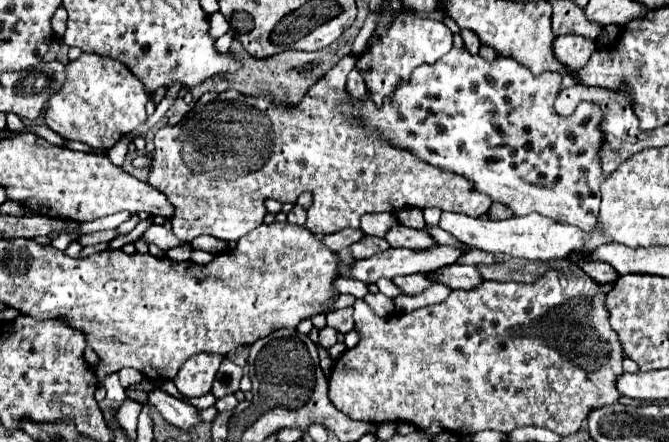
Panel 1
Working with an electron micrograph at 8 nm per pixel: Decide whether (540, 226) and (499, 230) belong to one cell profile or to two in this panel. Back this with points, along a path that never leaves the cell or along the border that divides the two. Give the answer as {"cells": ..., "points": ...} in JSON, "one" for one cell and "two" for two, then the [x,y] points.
{"cells":"one","points":[[519,228]]}

